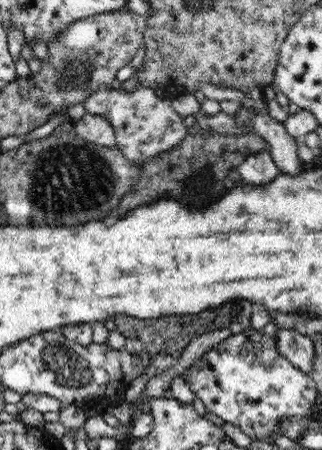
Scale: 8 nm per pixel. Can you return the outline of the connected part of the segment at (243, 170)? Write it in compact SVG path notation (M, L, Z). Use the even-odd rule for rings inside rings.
M269 148L261 153L249 156L243 163L239 164L238 172L243 181L254 186L263 186L270 184L281 174L279 166L275 165Z

